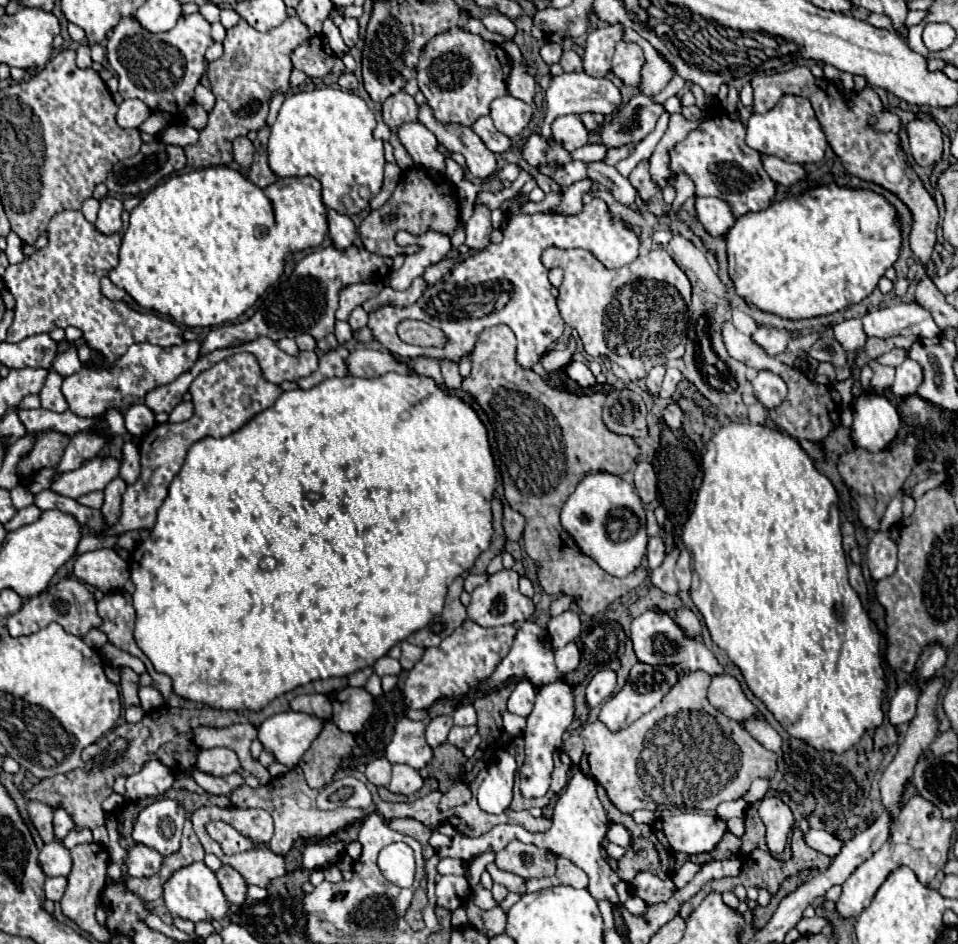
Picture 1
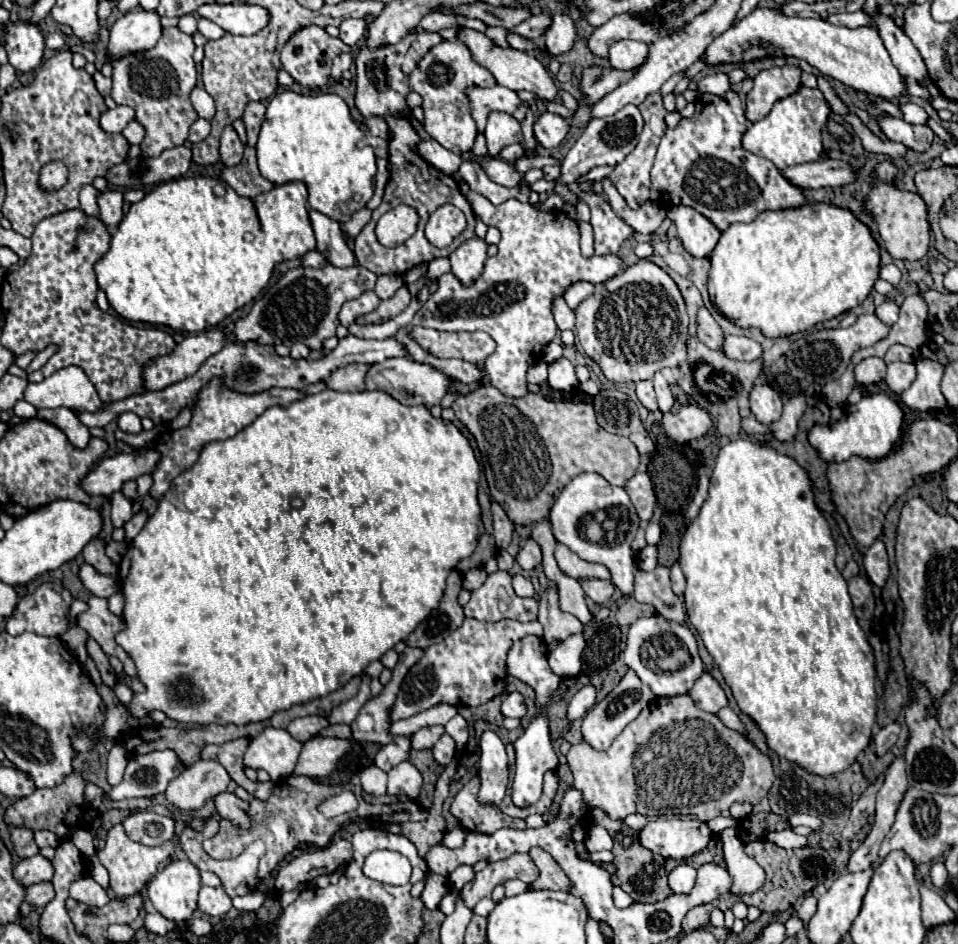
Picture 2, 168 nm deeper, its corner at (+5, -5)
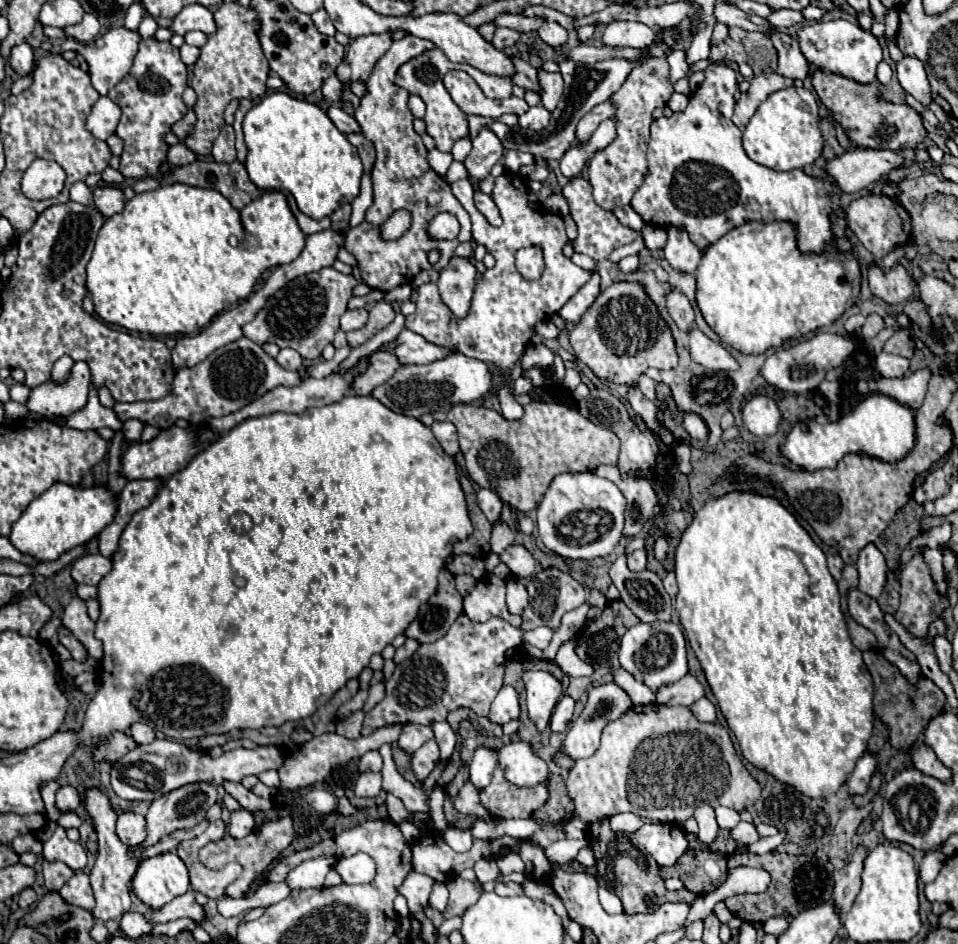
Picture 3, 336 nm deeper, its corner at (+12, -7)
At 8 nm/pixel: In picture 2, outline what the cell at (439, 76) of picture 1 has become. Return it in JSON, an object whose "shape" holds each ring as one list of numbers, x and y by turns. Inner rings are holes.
{"shape":[[443,40,419,60,417,68,409,74,409,84,411,90,415,90,423,98,421,106,425,110,425,132,453,154,461,156,469,152,477,136,477,124,471,116,471,106,465,90,471,86,493,88,497,84,495,76,485,66,473,60,471,50,463,42]]}

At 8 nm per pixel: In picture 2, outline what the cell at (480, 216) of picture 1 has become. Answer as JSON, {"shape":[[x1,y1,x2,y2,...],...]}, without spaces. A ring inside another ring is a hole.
{"shape":[[479,236,465,240,451,256,451,272,463,282,471,284,483,270,483,262,487,258,487,242]]}

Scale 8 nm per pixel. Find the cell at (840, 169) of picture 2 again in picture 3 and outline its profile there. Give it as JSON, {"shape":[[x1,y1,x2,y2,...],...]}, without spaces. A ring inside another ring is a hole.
{"shape":[[856,148,830,160,826,170,844,192,860,192,902,164,904,158,892,150]]}

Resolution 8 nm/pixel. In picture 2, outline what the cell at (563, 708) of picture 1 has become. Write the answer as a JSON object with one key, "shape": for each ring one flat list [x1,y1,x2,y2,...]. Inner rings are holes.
{"shape":[[539,714,537,718,533,718,533,722,523,732,523,736,517,738,517,742,513,746,515,746,515,754,517,754,517,770,515,770,515,778,513,778,513,804,519,808,527,808,527,806,535,804,541,796,543,774,547,770,557,768,557,764,559,764,557,754,553,750,553,742,551,742,549,716]]}

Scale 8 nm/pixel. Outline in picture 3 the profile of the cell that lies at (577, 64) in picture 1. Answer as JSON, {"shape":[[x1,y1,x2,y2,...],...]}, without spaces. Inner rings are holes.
{"shape":[[538,68,538,82,540,82,540,96,542,96,542,106,552,112,562,96,564,80,558,72,546,72,544,68]]}

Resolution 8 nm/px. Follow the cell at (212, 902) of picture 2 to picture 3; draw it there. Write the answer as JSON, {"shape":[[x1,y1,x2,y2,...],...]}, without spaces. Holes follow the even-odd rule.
{"shape":[[188,890,182,896,176,896,172,902,168,902,168,906,162,906,160,910,150,910,150,914,146,916,146,920,150,924,170,922,170,920,178,920,178,918,192,918,196,922,200,922,204,918,202,906,194,902,194,890]]}

